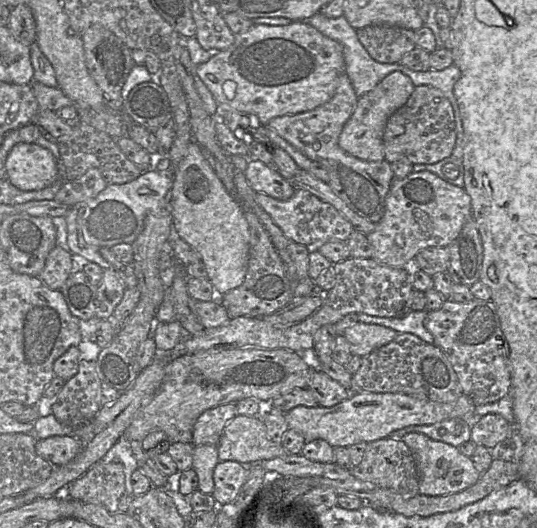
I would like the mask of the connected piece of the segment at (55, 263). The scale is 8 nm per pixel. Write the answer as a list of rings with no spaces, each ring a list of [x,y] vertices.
[[[56,245],[49,252],[44,268],[38,277],[50,289],[60,290],[74,270],[75,263],[72,253]]]

